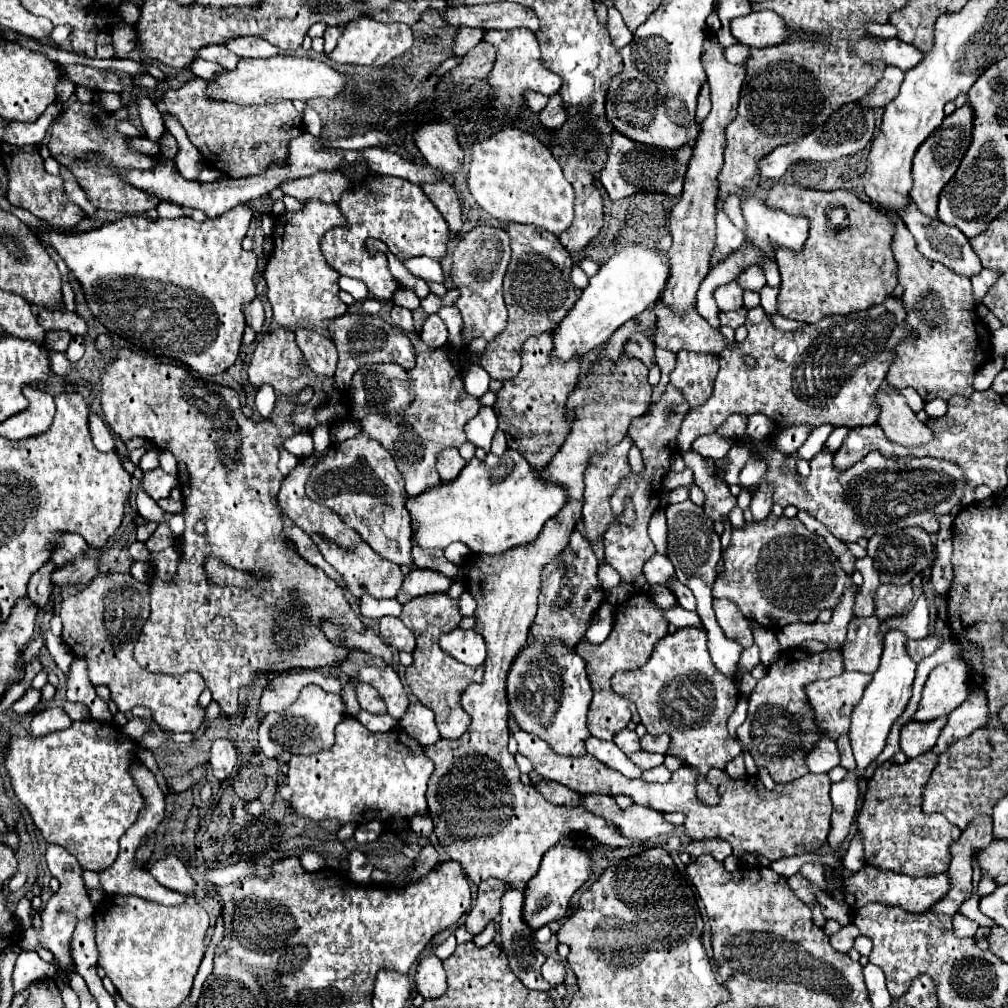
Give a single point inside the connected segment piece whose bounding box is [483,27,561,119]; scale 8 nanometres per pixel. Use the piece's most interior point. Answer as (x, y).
(519, 66)

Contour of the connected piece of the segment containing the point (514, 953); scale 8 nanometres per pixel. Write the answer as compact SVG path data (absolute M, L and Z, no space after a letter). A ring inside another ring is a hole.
M507 887L505 889L505 893L501 897L499 947L507 955L511 971L525 983L525 987L539 989L539 991L549 991L551 985L547 981L543 981L543 977L541 977L541 965L545 961L545 955L541 951L537 951L535 941L533 941L535 931L531 927L527 927L527 923L523 919L523 901L525 901L525 889L517 889L517 887Z

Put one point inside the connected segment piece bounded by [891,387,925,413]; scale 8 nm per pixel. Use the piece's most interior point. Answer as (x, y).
(914, 401)

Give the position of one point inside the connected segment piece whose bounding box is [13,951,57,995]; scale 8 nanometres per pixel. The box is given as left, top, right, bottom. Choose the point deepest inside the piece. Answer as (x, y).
(29, 966)

